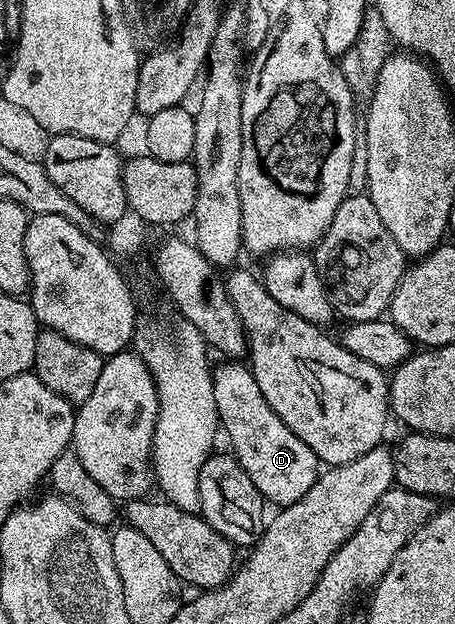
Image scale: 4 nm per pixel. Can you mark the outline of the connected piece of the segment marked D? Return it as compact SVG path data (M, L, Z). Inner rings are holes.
M223 360L220 363L213 370L213 400L217 400L219 424L222 433L227 433L231 441L230 449L236 460L270 505L272 502L275 508L282 508L301 500L321 473L319 458L313 448L269 408L265 396L261 396L261 388L257 388L257 380L242 361Z

